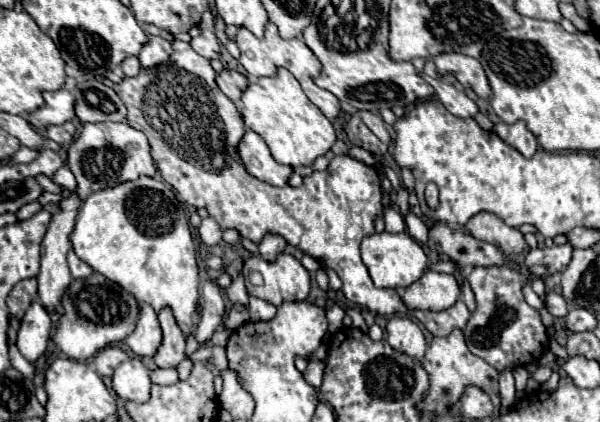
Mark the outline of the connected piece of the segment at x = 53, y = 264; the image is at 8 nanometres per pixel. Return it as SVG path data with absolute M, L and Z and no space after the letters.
M74 191L70 193L68 197L64 197L60 203L58 203L58 213L52 215L52 221L48 225L48 231L42 239L42 261L40 261L40 273L38 273L38 295L40 295L40 301L46 309L54 309L58 311L60 309L60 299L70 283L70 271L68 271L68 263L66 263L66 253L70 251L70 231L74 227L74 219L76 219L76 213L82 205L82 199L80 195Z

